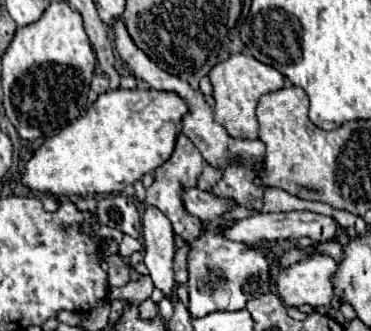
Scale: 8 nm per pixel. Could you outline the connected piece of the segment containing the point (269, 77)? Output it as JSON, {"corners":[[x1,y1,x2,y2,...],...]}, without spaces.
{"corners":[[234,53,226,61,216,63,210,73,208,73,212,87,214,87,214,117,216,121,228,131,228,135,236,139,256,139,258,137,258,121,256,121,256,103,262,95,270,91,278,91,286,85,286,79,280,71,276,71,270,65,260,63,258,59,244,55,244,53]]}

